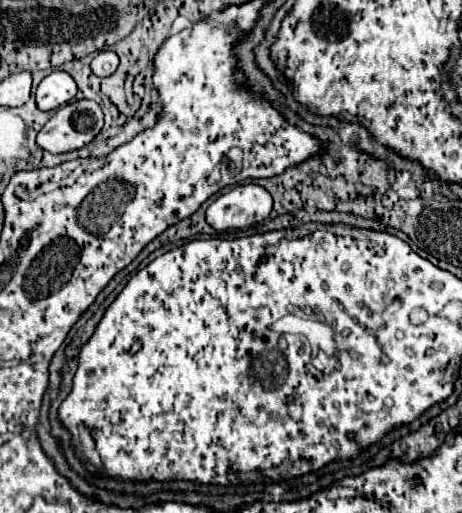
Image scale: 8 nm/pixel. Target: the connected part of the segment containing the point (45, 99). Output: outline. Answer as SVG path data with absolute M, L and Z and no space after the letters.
M54 71L48 77L44 77L42 83L38 85L36 105L42 111L52 111L70 103L76 97L76 93L78 93L76 81L64 71Z

